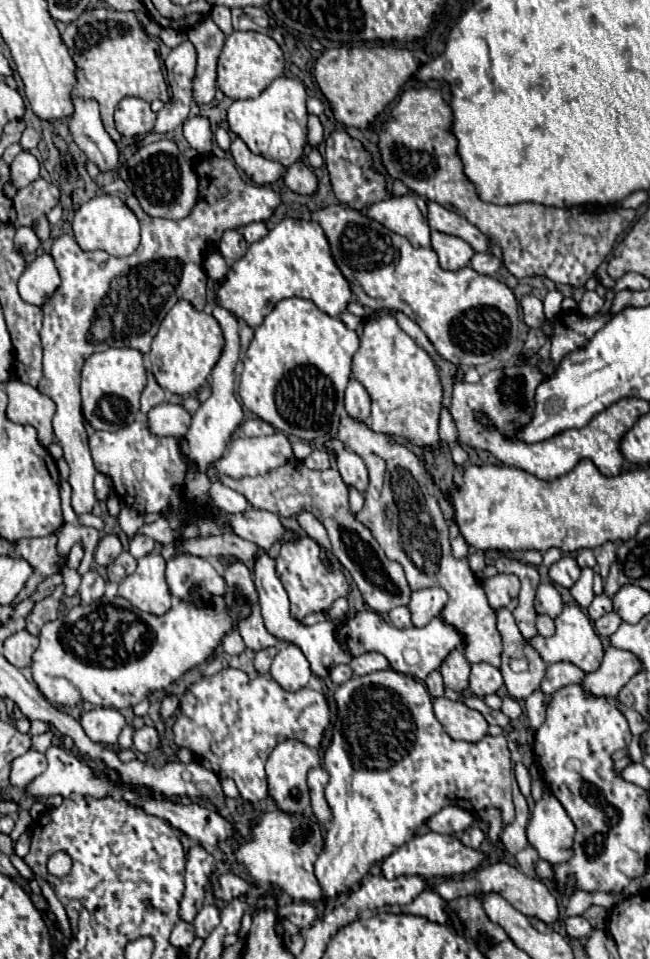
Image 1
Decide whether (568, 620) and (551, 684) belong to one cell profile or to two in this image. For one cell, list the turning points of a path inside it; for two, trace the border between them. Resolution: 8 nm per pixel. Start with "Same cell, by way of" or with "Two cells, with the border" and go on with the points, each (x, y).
Two cells, with the border (548, 664), (568, 661), (580, 667), (586, 674)

